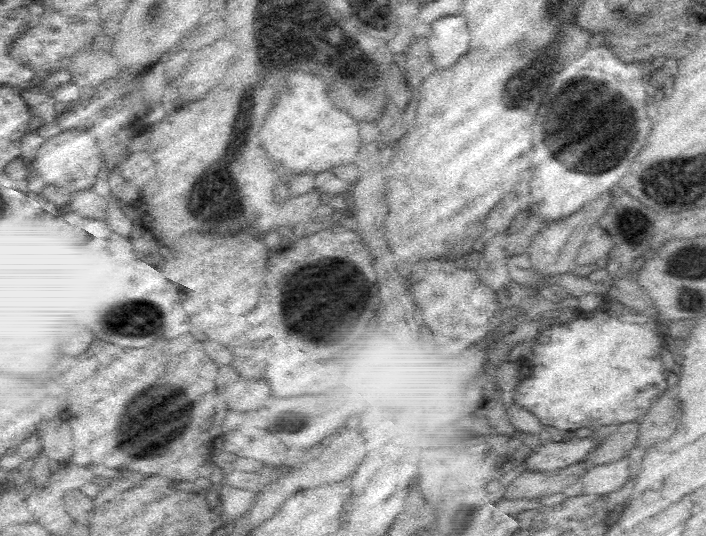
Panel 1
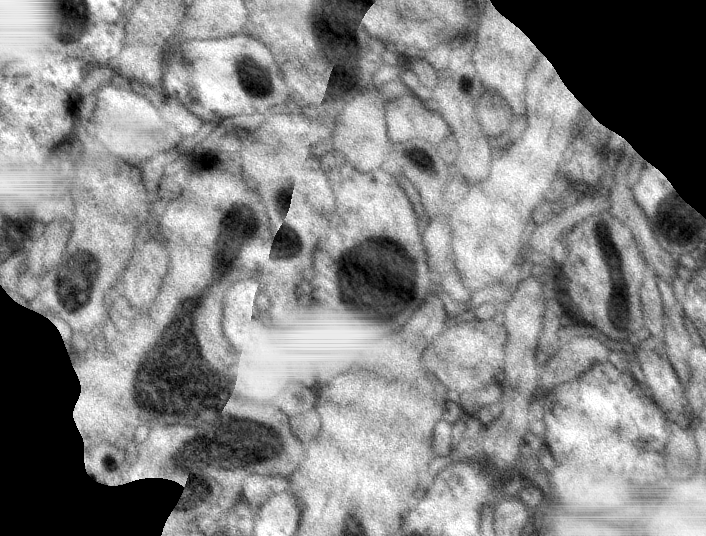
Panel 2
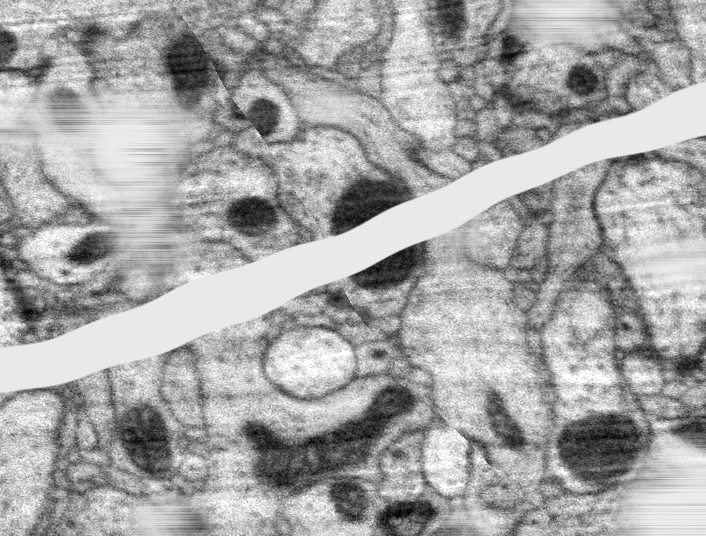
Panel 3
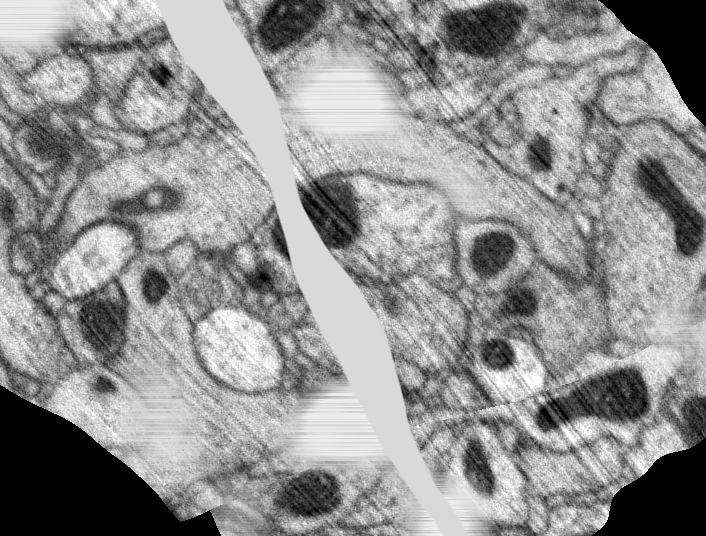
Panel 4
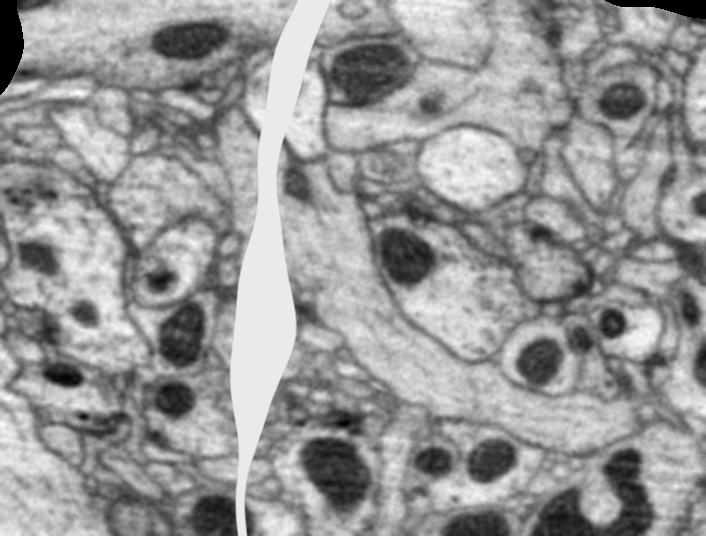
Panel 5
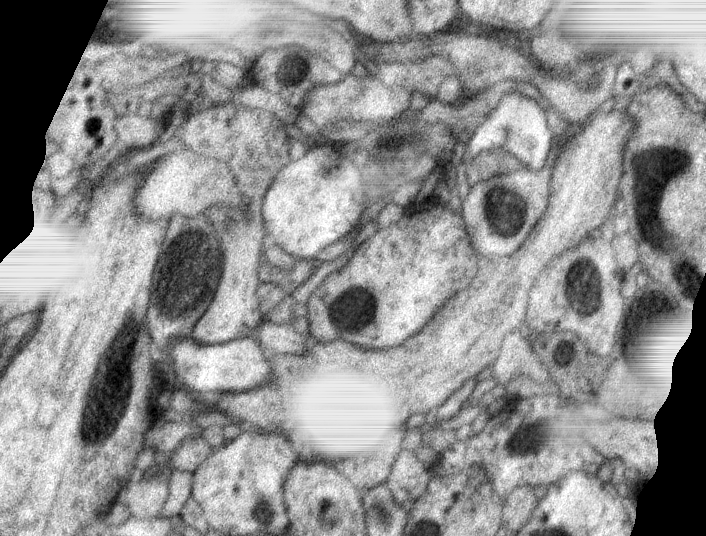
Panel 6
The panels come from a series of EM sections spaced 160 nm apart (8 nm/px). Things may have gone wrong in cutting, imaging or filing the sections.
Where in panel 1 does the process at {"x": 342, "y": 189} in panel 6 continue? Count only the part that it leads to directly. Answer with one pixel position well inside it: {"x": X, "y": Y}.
{"x": 306, "y": 133}

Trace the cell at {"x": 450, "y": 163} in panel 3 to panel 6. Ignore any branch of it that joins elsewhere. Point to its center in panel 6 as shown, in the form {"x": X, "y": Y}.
{"x": 371, "y": 466}

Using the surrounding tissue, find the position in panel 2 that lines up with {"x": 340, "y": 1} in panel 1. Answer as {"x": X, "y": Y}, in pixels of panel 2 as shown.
{"x": 178, "y": 441}

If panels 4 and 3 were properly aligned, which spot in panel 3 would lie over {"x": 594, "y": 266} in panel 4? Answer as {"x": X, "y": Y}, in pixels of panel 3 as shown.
{"x": 180, "y": 33}

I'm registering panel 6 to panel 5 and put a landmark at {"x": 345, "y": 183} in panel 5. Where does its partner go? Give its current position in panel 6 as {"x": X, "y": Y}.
{"x": 278, "y": 329}

